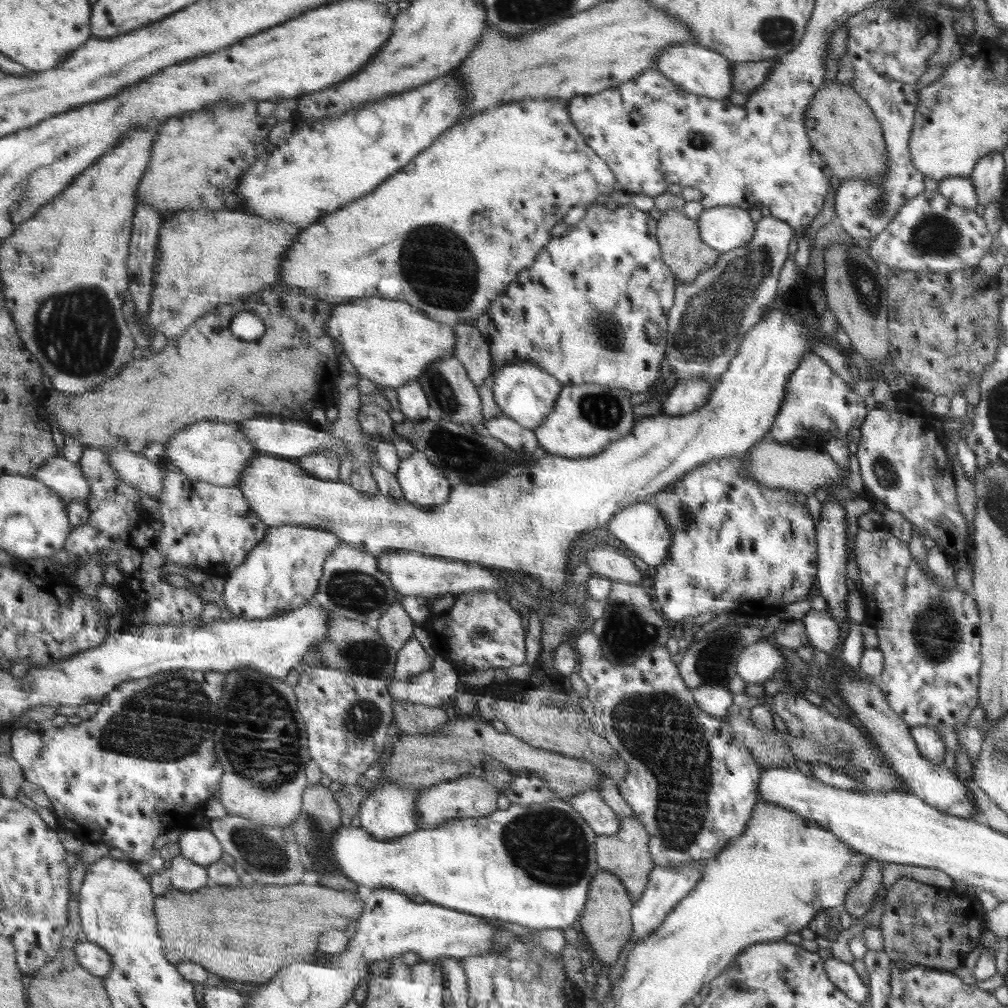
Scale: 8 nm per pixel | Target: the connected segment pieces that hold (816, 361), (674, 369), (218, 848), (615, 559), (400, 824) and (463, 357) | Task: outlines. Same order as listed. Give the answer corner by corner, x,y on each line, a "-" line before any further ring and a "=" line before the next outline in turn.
814,352
804,354
799,369
787,382
783,406
768,433
768,439
790,444
794,438
811,439
826,435
826,440
844,438
852,428
860,428
867,415
864,397
853,391
851,380
834,374
823,358
=
757,216
758,230
752,241
744,246
740,246
739,249
734,249
722,254
719,258
719,262
714,268
706,270
704,273
700,273
698,277
695,278
694,282
682,283
680,288
676,290
676,304
672,306
672,310
667,312
667,360
670,364
670,370
672,374
678,377
678,379
700,379
706,382
711,382
715,384
722,378
722,376
727,373
730,368
731,362
735,359
736,353
742,346
743,338
750,332
754,326
758,325
762,318
762,309
772,303
774,296
776,296
776,288
778,288
778,274
782,270
782,264
786,262
786,256
788,256
788,246
790,246
790,240
794,236
794,230
792,226
783,219
776,218
775,216
=
186,825
179,844
184,857
191,858
194,862
207,867
227,858
223,844
210,826
189,827
=
598,546
587,552
586,560
594,575
607,576
614,581
620,581
633,587
641,586
639,582
642,575
636,569
636,565
630,558
620,554
614,548
=
382,784
371,796
368,796
356,814
356,824
371,834
372,838
390,842
399,840
419,829
419,819
415,815
417,801
423,790
410,789
398,784
=
467,323
456,324
454,357
463,363
471,381
480,386
494,371
489,346
481,332

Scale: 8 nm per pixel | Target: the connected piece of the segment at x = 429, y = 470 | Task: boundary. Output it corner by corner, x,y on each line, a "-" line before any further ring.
415,450
410,458
401,460
395,474
404,499
420,509
430,510
444,505
451,494
451,483
426,454

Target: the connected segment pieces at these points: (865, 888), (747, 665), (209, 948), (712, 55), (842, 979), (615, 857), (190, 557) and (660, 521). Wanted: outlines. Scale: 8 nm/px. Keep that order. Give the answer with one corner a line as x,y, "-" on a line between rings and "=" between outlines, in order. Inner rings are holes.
858,854
865,862
863,877
856,886
847,892
847,901
844,902
844,914
851,919
859,920
869,911
875,900
875,892
880,888
882,882
883,862
872,857
=
768,640
755,642
741,652
736,663
737,674
746,684
764,684
772,672
785,668
784,657
=
254,883
234,887
213,884
194,892
174,887
168,894
157,897
156,912
165,953
173,963
192,961
232,982
264,984
272,983
279,970
292,966
292,963
309,965
314,958
321,958
320,937
328,930
344,931
348,924
357,921
363,913
363,901
350,891
339,891
320,883
290,886
=
697,43
667,46
652,66
653,70
660,71
684,90
716,100
728,98
734,92
732,68
734,68
734,64
726,56
=
829,958
826,962
826,971
831,982
858,1002
867,1002
870,996
870,985
864,984
863,979
851,964
837,958
=
620,817
619,832
613,835
598,835
595,846
597,862
602,871
611,872
622,880
632,900
638,901
643,896
654,868
650,852
650,835
646,827
636,818
=
164,459
163,462
168,466
167,488
157,499
164,528
156,533
156,548
169,558
169,562
198,564
205,571
229,578
233,570
247,560
248,554
264,541
271,527
250,510
246,496
238,487
191,480
171,460
=
643,501
629,505
611,518
608,528
618,540
624,543
628,550
632,550
640,560
650,566
662,565
667,557
670,546
670,533
664,517
658,512
650,501

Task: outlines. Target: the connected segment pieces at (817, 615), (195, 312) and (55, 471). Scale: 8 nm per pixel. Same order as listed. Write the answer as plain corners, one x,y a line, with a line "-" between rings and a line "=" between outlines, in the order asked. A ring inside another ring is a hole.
810,609
802,618
809,642
818,650
831,654
840,644
840,626
833,616
=
182,209
165,218
160,232
159,250
164,252
160,269
155,276
155,288
149,322
155,329
170,339
184,336
201,318
220,307
232,304
232,298
250,296
252,292
264,290
279,283
279,274
287,253
299,240
303,232
288,222
272,223
259,214
236,211
209,211
206,209
=
65,456
48,461
35,472
34,476
48,486
54,487
68,502
88,504
94,494
90,478
84,474
81,464
72,462

